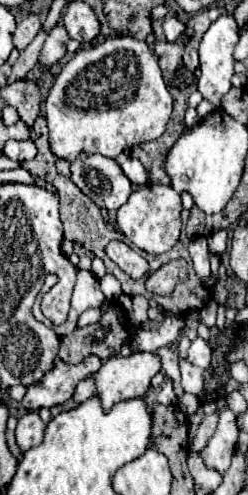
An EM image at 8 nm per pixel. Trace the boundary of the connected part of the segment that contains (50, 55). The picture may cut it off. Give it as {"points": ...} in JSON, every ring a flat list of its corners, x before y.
{"points":[[59,22,45,38,43,50,39,54,39,66,49,72,57,62,61,62,61,58,67,54,67,30,65,26]]}

